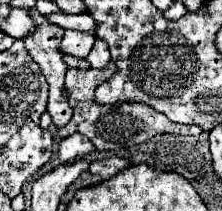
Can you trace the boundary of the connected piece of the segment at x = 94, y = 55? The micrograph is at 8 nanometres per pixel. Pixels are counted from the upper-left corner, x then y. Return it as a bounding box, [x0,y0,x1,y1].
[86,41,110,69]

